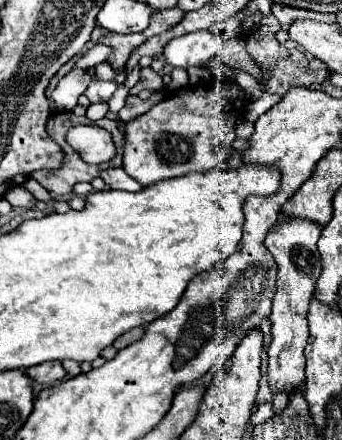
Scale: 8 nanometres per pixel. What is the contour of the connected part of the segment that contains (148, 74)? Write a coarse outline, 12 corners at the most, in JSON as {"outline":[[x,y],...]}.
{"outline":[[152,68],[140,70],[140,80],[129,94],[142,90],[158,92],[164,88],[162,76]]}

